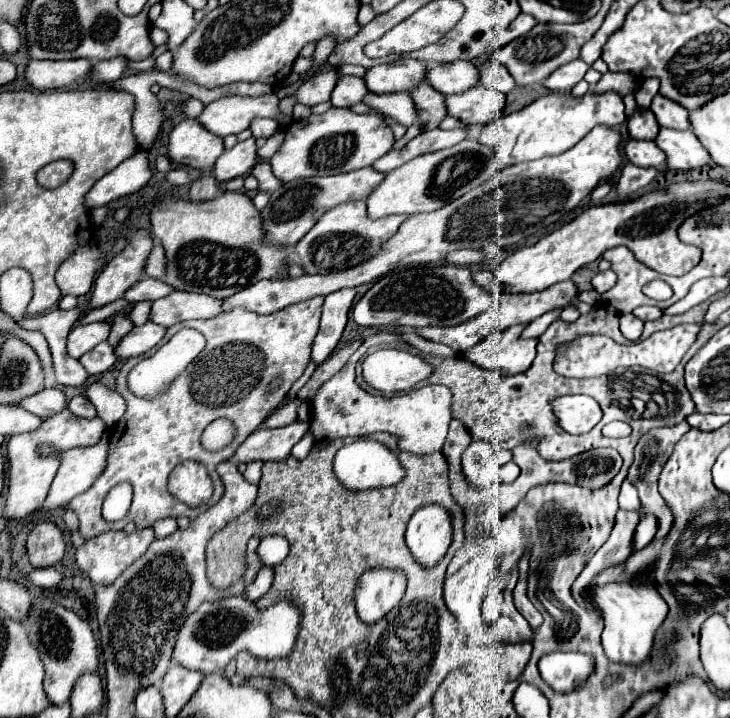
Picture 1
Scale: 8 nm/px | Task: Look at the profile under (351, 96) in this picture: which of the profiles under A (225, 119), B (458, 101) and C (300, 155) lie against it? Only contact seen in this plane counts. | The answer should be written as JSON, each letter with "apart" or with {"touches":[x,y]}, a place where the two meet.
{"A":"apart","B":"apart","C":{"touches":[341,107]}}

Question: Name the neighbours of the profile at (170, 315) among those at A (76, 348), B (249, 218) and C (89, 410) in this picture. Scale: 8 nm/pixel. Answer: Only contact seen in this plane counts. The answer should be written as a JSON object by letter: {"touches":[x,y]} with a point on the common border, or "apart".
{"A":"apart","B":{"touches":[200,293]},"C":"apart"}

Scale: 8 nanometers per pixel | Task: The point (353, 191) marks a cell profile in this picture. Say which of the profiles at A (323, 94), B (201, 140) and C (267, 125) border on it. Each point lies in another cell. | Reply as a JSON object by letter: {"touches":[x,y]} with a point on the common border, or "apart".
{"A":"apart","B":"apart","C":"apart"}

